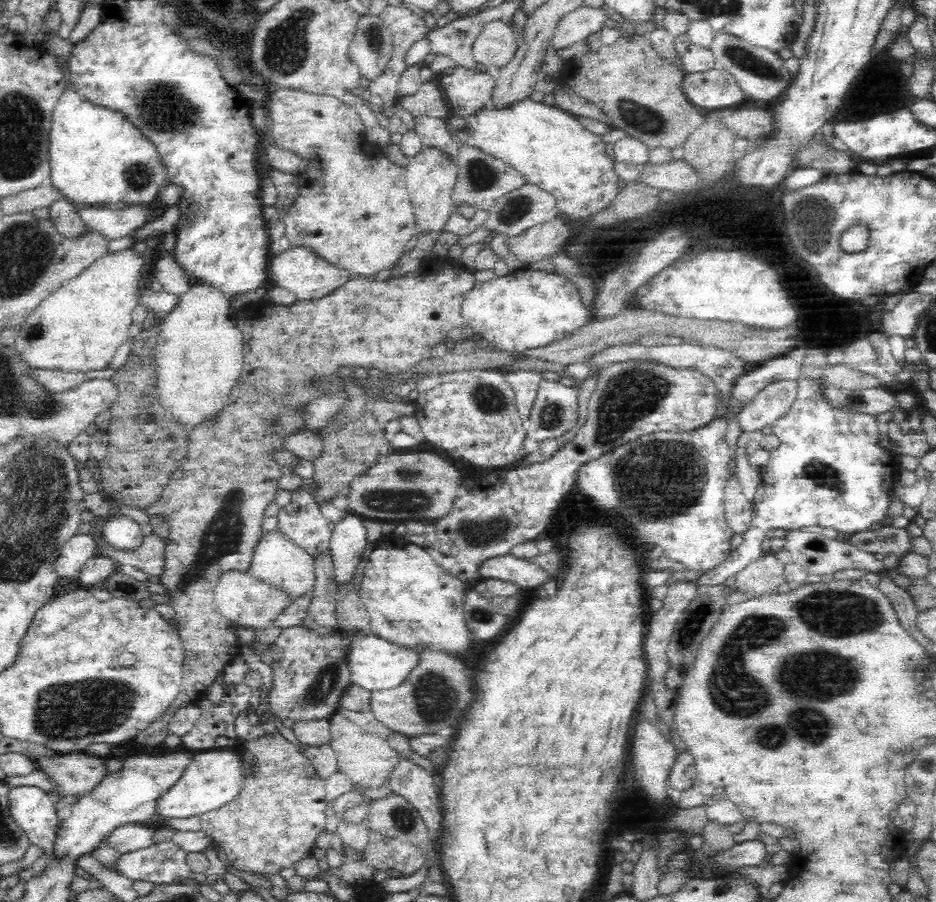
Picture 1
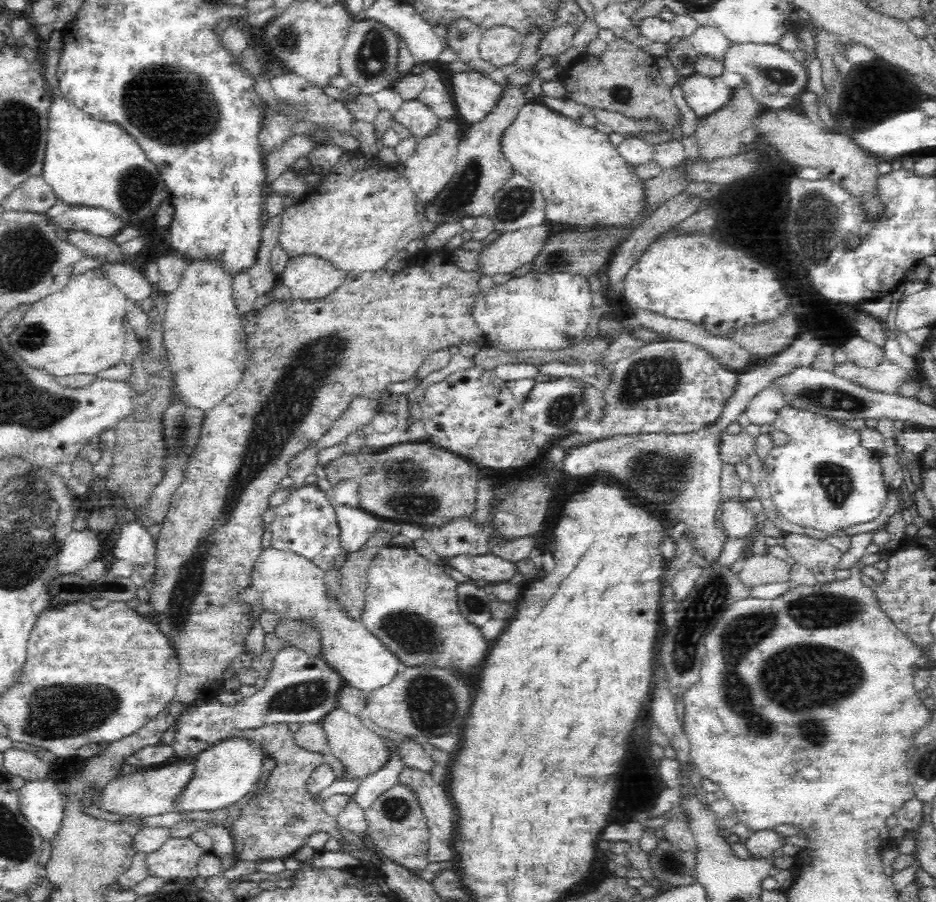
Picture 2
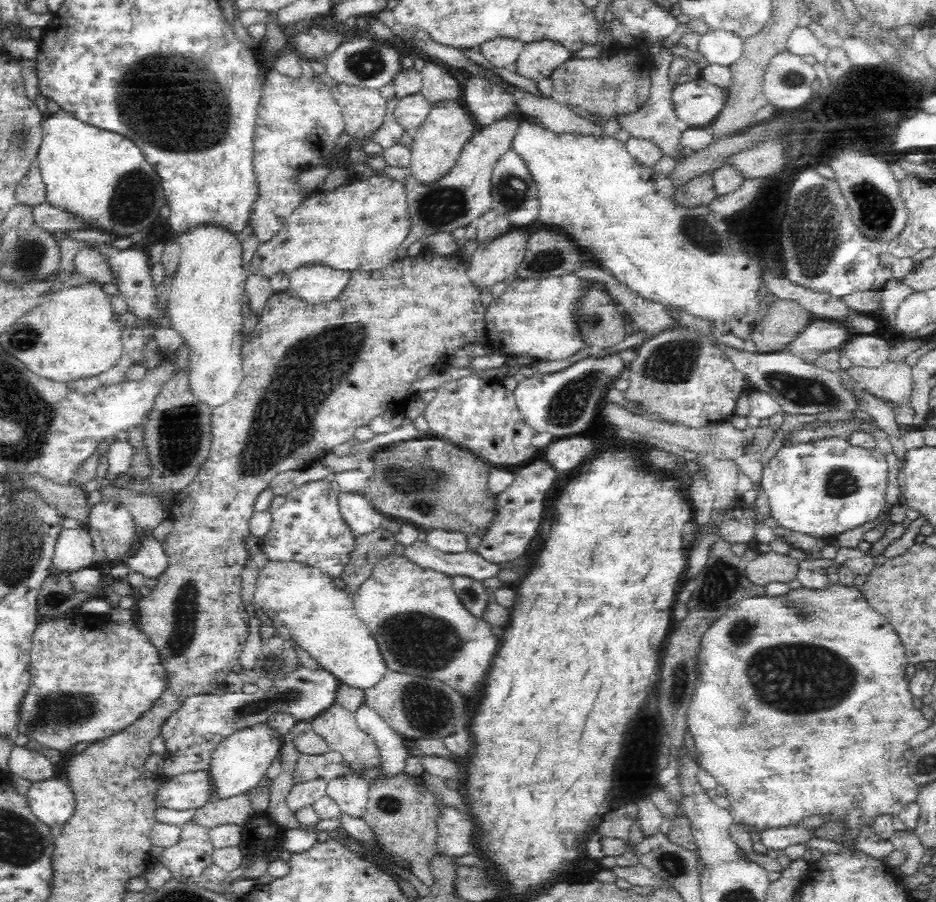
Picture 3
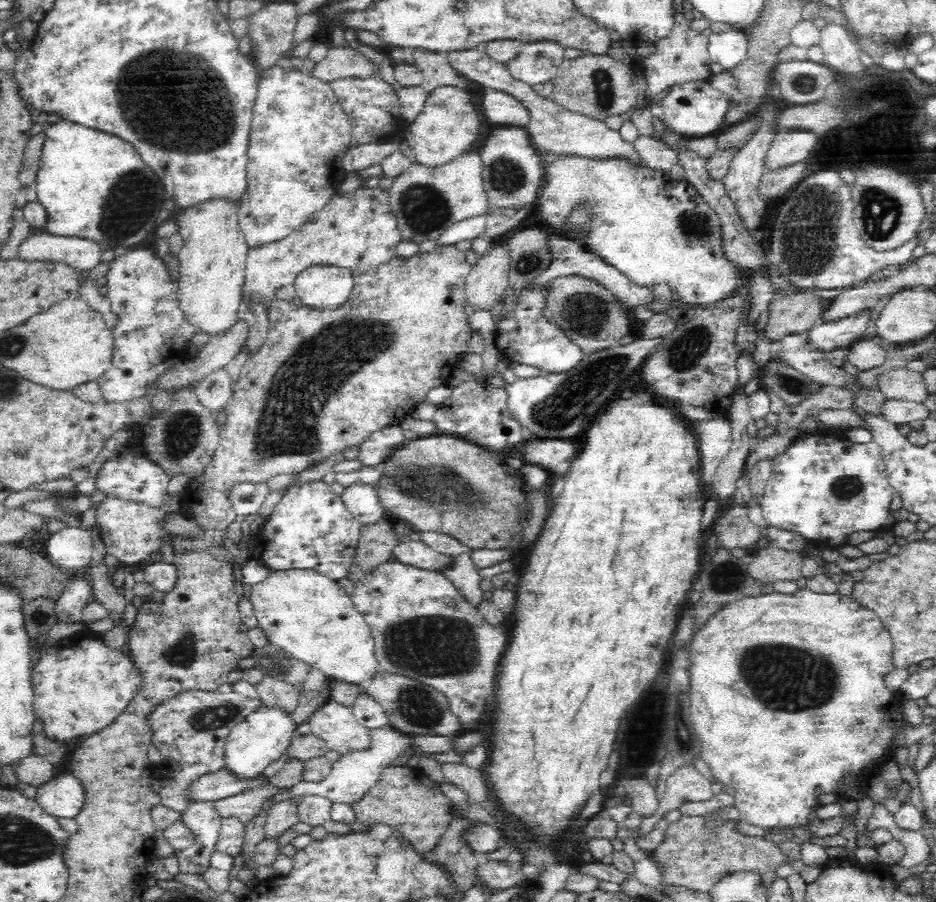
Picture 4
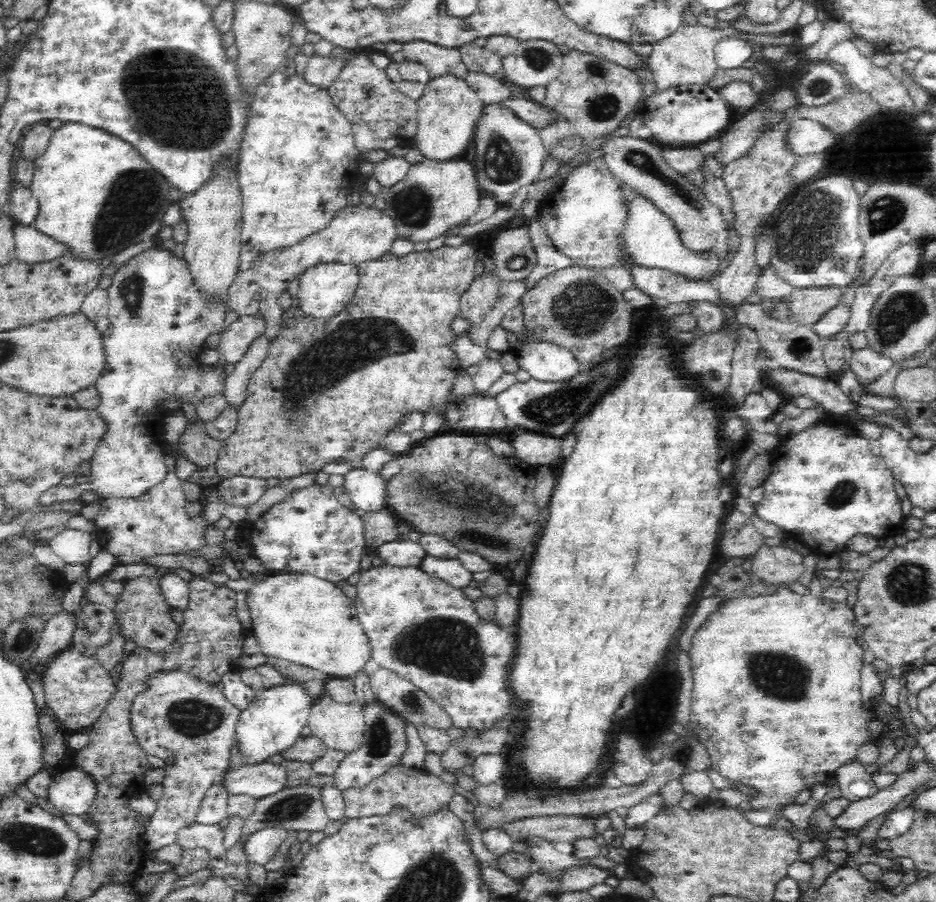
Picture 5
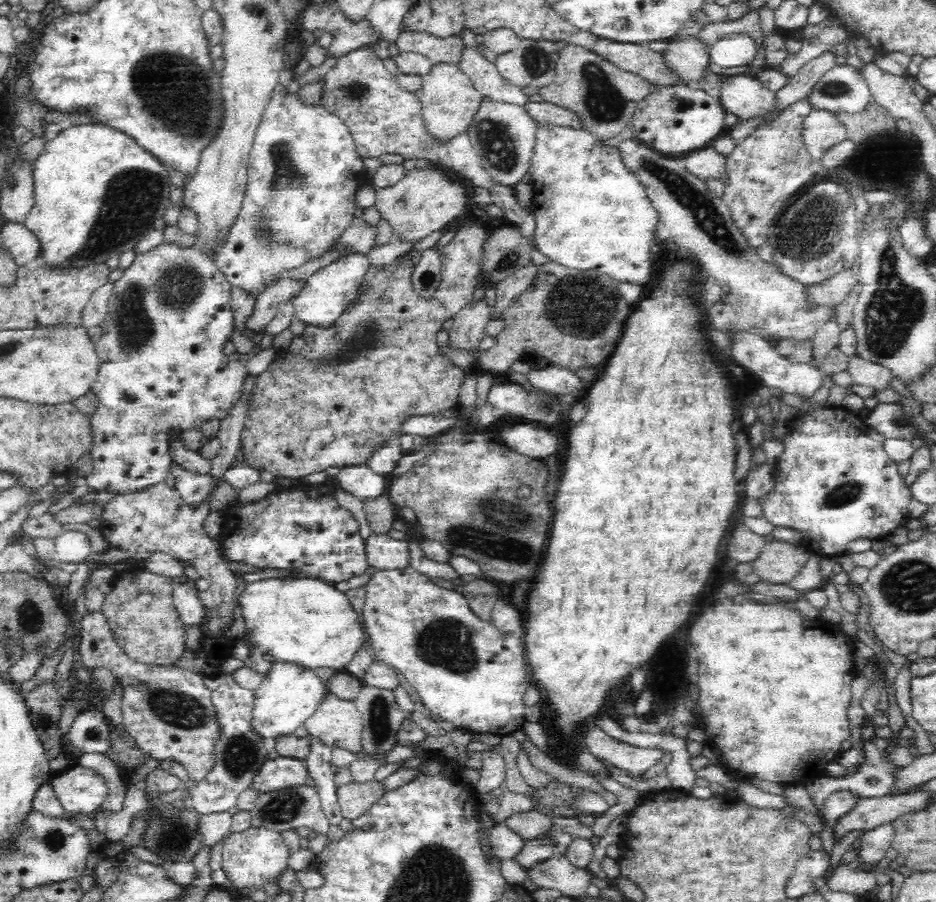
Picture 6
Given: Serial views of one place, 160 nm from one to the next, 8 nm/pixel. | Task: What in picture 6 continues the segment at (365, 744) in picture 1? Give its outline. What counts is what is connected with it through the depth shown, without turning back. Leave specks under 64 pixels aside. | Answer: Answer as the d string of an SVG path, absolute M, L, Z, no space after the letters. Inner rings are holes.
M327 693L314 714L304 722L308 736L313 736L332 749L361 752L363 718L354 702L340 700Z

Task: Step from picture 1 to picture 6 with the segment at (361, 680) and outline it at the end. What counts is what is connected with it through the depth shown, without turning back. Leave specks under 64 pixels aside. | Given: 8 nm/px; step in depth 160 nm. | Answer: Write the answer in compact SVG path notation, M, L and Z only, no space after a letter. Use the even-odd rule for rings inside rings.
M316 577L270 578L246 584L238 598L250 639L259 650L276 658L276 662L296 664L317 669L332 668L344 672L345 668L365 647L365 634L358 614L350 605L348 597L334 585Z

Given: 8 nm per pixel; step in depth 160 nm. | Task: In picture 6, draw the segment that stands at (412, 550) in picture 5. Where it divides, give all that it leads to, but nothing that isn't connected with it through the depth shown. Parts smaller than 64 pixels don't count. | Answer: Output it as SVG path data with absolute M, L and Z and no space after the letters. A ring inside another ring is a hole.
M370 534L365 540L367 563L378 570L402 569L409 566L410 547L407 540L397 540L386 534Z

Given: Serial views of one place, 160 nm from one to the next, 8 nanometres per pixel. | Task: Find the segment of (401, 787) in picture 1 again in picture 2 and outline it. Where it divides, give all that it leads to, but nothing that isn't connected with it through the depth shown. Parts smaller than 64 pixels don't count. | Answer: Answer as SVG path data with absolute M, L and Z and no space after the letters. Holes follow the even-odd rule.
M406 767L400 771L397 784L411 790L411 793L419 802L419 807L425 814L429 830L429 851L427 854L429 862L446 862L446 860L452 860L454 852L450 846L455 816L450 797L447 794L447 787L439 784L437 780L432 779L430 772L412 767Z

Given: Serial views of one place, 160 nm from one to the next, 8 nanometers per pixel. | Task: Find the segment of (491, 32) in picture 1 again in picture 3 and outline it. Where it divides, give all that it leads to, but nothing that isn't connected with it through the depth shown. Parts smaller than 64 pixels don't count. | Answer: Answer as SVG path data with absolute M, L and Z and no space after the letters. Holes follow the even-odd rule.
M496 37L483 42L481 53L496 68L514 67L519 54L525 45L520 39Z

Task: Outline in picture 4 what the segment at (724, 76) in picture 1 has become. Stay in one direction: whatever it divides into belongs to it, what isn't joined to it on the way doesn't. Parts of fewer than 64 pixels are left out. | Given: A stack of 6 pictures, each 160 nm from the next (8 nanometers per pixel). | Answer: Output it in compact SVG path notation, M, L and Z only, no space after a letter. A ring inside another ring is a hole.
M693 80L673 84L670 92L662 100L660 117L673 132L684 135L687 139L700 138L718 133L720 126L726 125L725 115L733 104L726 94L716 90L708 80Z

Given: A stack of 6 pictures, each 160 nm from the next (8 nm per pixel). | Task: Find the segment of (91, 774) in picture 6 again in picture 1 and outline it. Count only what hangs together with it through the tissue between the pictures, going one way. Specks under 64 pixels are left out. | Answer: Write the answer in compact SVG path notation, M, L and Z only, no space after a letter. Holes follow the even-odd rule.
M36 786L12 787L8 791L9 815L30 844L52 854L59 820L52 796Z

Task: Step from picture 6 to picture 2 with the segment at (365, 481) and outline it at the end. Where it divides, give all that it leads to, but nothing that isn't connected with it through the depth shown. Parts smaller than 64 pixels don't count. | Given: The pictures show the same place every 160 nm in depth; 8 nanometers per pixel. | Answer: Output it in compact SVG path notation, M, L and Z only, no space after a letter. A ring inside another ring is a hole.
M335 505L340 548L346 555L358 552L378 526L378 518L358 506Z

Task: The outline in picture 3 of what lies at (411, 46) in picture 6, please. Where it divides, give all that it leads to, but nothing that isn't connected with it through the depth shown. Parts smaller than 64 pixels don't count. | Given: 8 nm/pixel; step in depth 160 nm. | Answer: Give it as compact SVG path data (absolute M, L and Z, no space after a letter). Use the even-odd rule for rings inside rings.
M426 62L421 70L423 85L420 89L422 96L432 107L440 102L452 102L460 98L460 85L446 69L432 62Z

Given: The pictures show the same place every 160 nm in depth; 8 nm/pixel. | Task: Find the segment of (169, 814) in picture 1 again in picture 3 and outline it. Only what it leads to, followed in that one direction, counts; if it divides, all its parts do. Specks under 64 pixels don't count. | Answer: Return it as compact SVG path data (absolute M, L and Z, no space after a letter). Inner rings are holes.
M266 723L234 732L224 739L212 752L210 768L206 770L210 788L208 801L228 800L258 787L262 778L266 777L266 770L279 757L281 746L282 738Z

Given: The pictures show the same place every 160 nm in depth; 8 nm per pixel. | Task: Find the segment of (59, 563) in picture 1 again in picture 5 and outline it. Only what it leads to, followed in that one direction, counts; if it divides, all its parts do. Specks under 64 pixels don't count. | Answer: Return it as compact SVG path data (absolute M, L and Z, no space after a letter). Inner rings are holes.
M66 528L48 541L54 554L66 564L86 565L90 559L91 533Z

